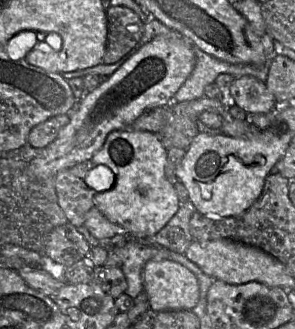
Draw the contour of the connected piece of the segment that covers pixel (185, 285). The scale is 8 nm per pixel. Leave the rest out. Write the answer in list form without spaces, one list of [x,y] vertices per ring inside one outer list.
[[[168,259],[146,263],[143,288],[154,311],[192,310],[200,294],[197,277],[185,266]]]

